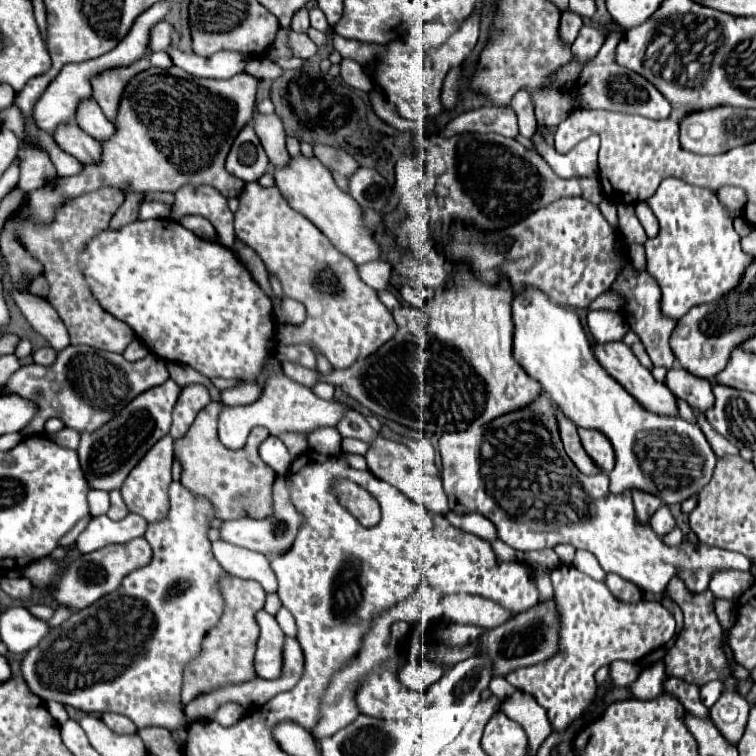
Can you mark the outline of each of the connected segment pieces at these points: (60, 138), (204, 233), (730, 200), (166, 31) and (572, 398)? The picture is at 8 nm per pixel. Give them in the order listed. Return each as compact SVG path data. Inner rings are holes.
M74 122L62 124L52 134L54 142L62 148L62 152L78 158L82 164L92 164L100 158L100 144L98 140L90 138L84 130L80 130Z
M182 216L178 222L182 226L186 226L190 232L198 234L200 238L206 238L206 240L212 240L212 242L216 240L214 226L210 226L210 222L206 218L202 218L202 216Z
M724 186L724 188L720 188L718 190L718 198L730 210L740 210L746 204L744 190L742 188L736 188L736 186Z
M158 22L158 26L154 26L154 30L150 32L150 52L166 50L170 46L170 34L172 34L172 24Z
M526 290L512 300L512 320L514 320L514 358L518 364L536 378L544 392L560 406L560 410L580 428L590 428L606 434L616 454L616 468L610 472L610 490L622 494L624 490L642 490L658 496L662 504L680 504L696 496L712 478L716 466L716 454L710 448L706 436L694 422L686 422L680 416L664 418L662 414L650 414L640 402L630 396L594 358L590 340L582 330L576 312L566 310L538 290Z

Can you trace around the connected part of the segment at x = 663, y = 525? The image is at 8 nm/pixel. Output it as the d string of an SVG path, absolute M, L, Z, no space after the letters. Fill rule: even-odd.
M668 506L658 508L658 512L656 512L656 514L652 516L652 520L650 520L650 526L652 526L652 530L654 530L658 536L664 536L664 534L668 534L668 532L672 532L672 530L676 528L676 520L674 520L674 516L670 514Z

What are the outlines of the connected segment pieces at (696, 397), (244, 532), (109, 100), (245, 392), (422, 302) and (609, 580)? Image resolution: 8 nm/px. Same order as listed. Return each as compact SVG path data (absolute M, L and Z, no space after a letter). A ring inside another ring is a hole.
M674 366L668 370L664 384L682 400L686 400L692 408L704 412L710 406L714 406L714 394L712 394L712 382L706 378L698 378L690 372L686 372L680 366Z
M278 476L274 482L274 514L270 518L264 518L264 520L252 520L252 518L230 520L230 522L222 522L222 526L218 530L220 530L220 540L224 540L224 542L260 552L264 556L274 556L274 554L282 554L282 552L290 550L290 546L298 534L300 524L302 524L302 518L294 510L294 506L290 504L290 498L288 498L286 476Z
M140 58L130 66L118 66L118 70L108 70L108 74L98 74L98 78L94 78L94 100L100 104L108 120L116 116L118 102L128 80L150 66L152 64L148 58Z
M248 382L248 384L238 384L232 390L222 392L222 402L226 406L248 406L256 402L262 396L262 386Z
M404 288L404 290L402 290L402 298L404 298L408 304L412 304L412 306L416 306L416 308L420 308L420 310L422 310L422 306L426 306L426 302L430 302L432 296L434 296L434 294L430 294L430 290L426 290L426 288L422 288L422 290Z
M606 574L604 582L612 590L612 594L622 602L638 602L638 600L642 600L642 592L632 582L620 578L618 574Z

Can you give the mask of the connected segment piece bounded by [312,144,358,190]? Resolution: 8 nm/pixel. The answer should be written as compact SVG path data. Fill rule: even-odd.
M312 144L312 148L314 148L314 156L332 172L334 182L340 186L340 190L348 190L348 178L358 168L358 162L348 152L332 146Z

